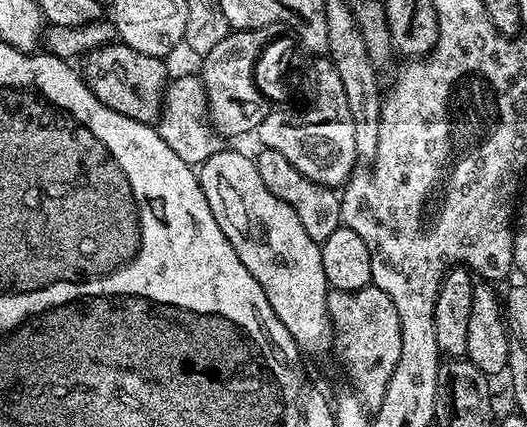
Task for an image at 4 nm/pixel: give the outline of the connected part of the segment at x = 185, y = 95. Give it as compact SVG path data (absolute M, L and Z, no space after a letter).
M197 73L182 74L175 82L174 79L167 81L166 92L162 95L162 113L156 123L156 129L164 140L164 144L168 144L168 148L172 148L172 152L176 152L180 160L184 160L184 164L195 168L201 167L202 163L207 162L217 150L223 149L224 146L223 136L211 126L207 117L206 88Z

